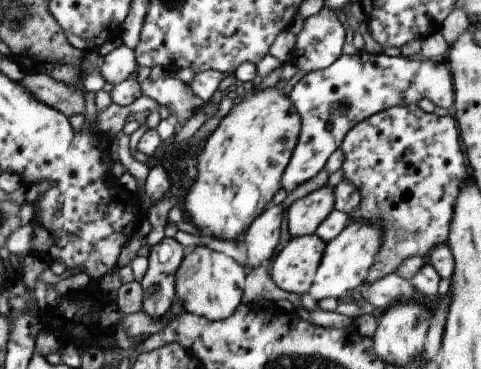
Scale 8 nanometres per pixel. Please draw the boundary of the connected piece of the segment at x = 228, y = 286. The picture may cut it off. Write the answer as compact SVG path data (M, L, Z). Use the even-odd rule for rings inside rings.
M196 245L190 254L183 256L177 268L175 274L177 299L188 313L203 316L208 320L224 320L242 303L244 282L249 273L249 267L240 265L232 257L205 245Z

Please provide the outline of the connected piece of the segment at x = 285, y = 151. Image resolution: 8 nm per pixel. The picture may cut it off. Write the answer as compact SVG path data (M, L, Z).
M248 87L248 91L244 96L241 96L236 104L231 108L228 114L223 117L219 123L218 128L207 138L204 150L194 158L194 163L197 166L197 177L194 181L194 186L190 190L185 200L185 218L192 222L200 231L201 234L214 236L217 239L230 240L237 242L237 236L240 232L247 231L249 224L266 208L266 204L272 200L272 197L282 187L281 176L290 162L292 151L296 144L298 144L299 134L301 131L301 118L298 111L294 108L294 104L290 100L289 95L282 93L282 90L276 87L267 87L265 89L255 89Z

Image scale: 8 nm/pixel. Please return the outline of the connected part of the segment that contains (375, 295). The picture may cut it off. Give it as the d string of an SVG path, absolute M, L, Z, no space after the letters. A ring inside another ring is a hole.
M395 272L383 276L381 279L362 283L360 286L361 296L373 304L378 312L398 301L413 299L414 293L415 287L411 281L399 277Z

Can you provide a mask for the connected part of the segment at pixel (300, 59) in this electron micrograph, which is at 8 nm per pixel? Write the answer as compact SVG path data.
M324 5L320 12L305 19L304 29L296 37L295 50L289 62L297 65L298 70L302 69L307 73L325 69L342 55L344 36L344 26L337 14Z

